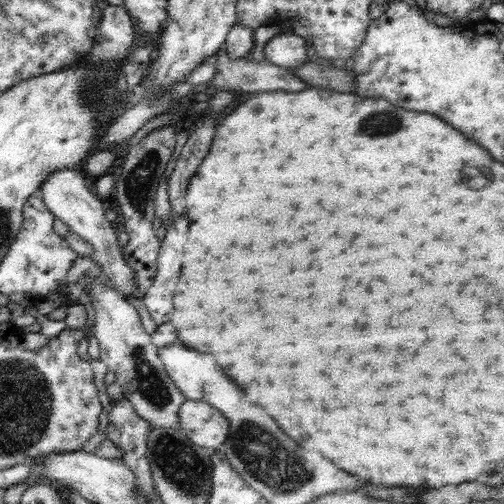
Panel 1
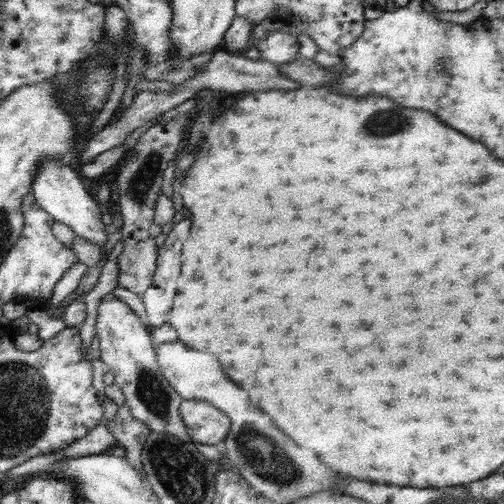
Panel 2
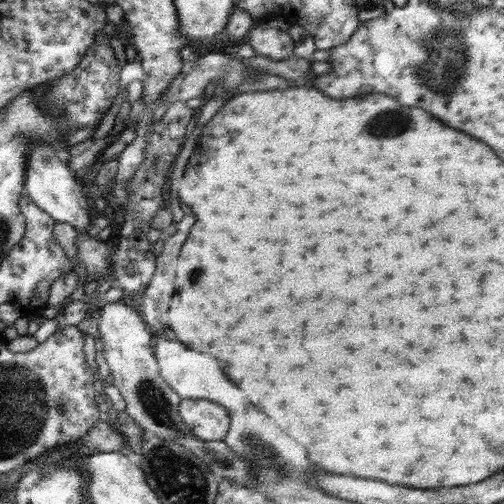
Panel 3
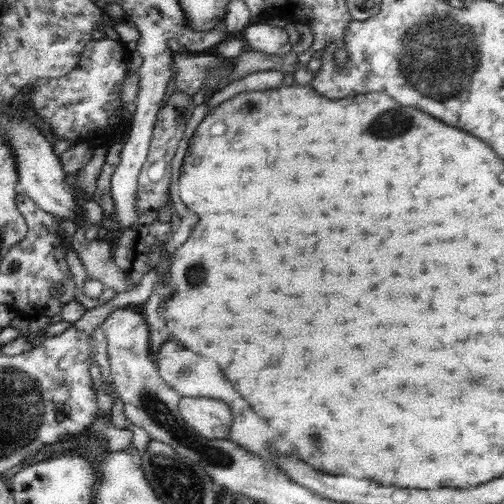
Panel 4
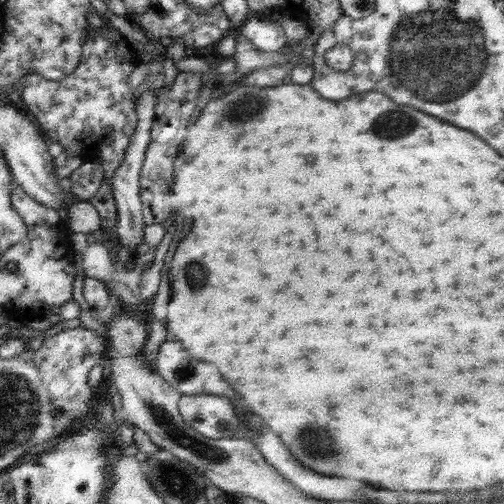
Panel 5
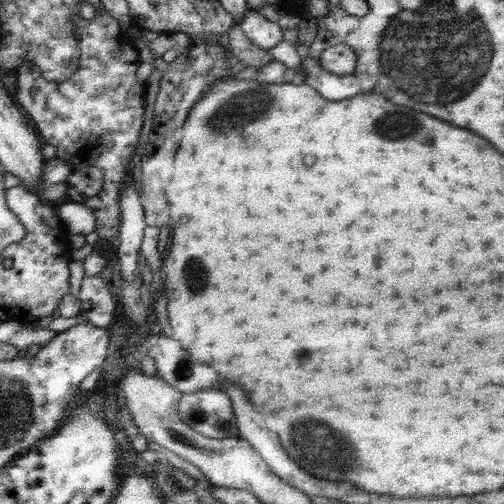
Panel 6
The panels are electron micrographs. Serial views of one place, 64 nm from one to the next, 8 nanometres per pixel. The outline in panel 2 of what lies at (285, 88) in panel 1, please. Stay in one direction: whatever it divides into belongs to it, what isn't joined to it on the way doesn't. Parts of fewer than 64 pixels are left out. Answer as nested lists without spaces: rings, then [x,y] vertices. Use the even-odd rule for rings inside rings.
[[[217,50],[217,52],[213,52],[211,62],[207,62],[203,68],[199,68],[197,76],[193,76],[191,80],[187,80],[187,82],[183,82],[183,84],[177,86],[177,92],[151,92],[151,90],[141,92],[133,100],[133,104],[127,108],[127,112],[123,112],[123,116],[119,120],[115,120],[115,124],[107,124],[99,134],[91,136],[83,144],[79,164],[85,166],[93,158],[97,158],[99,154],[103,154],[103,152],[107,152],[107,150],[111,150],[115,146],[121,146],[133,130],[145,126],[151,118],[161,116],[161,114],[173,110],[175,106],[181,106],[183,102],[187,102],[191,98],[197,100],[197,94],[201,90],[205,90],[205,88],[219,90],[219,92],[221,90],[223,92],[235,92],[237,94],[237,92],[269,92],[269,90],[277,90],[277,88],[279,90],[285,90],[285,88],[287,90],[297,90],[297,88],[303,88],[303,84],[297,82],[297,80],[291,80],[289,76],[285,76],[275,62],[269,62],[269,60],[251,60],[251,58],[245,58],[243,54],[231,54],[227,50]]]

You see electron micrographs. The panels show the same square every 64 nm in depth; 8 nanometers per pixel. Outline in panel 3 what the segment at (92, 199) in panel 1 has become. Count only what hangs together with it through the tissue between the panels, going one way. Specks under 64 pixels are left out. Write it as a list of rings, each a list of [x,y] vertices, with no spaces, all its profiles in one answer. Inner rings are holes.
[[[37,144],[37,146],[31,148],[29,162],[27,162],[27,184],[25,184],[25,192],[33,198],[35,204],[39,204],[55,220],[67,222],[67,224],[75,226],[75,230],[79,234],[87,234],[87,230],[91,226],[91,220],[95,218],[95,210],[87,202],[87,196],[83,192],[83,182],[79,178],[75,178],[73,174],[75,172],[57,158],[53,146]]]

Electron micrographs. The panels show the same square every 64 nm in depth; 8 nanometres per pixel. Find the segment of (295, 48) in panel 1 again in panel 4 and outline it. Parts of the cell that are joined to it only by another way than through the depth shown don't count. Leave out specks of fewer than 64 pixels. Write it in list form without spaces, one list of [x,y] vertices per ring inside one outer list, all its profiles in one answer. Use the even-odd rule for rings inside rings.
[[[251,24],[243,32],[243,42],[249,42],[249,46],[253,46],[257,52],[267,52],[277,56],[285,56],[291,52],[289,34],[271,24]]]

